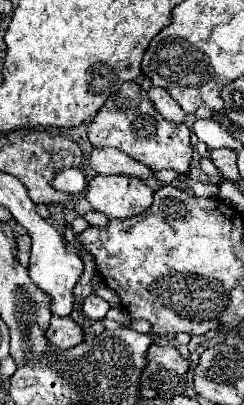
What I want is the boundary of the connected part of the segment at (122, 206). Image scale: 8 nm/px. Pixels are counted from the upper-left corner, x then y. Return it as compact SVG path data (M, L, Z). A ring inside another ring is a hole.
M95 176L89 180L85 190L85 198L91 208L107 214L109 218L131 218L153 204L151 188L133 176Z

